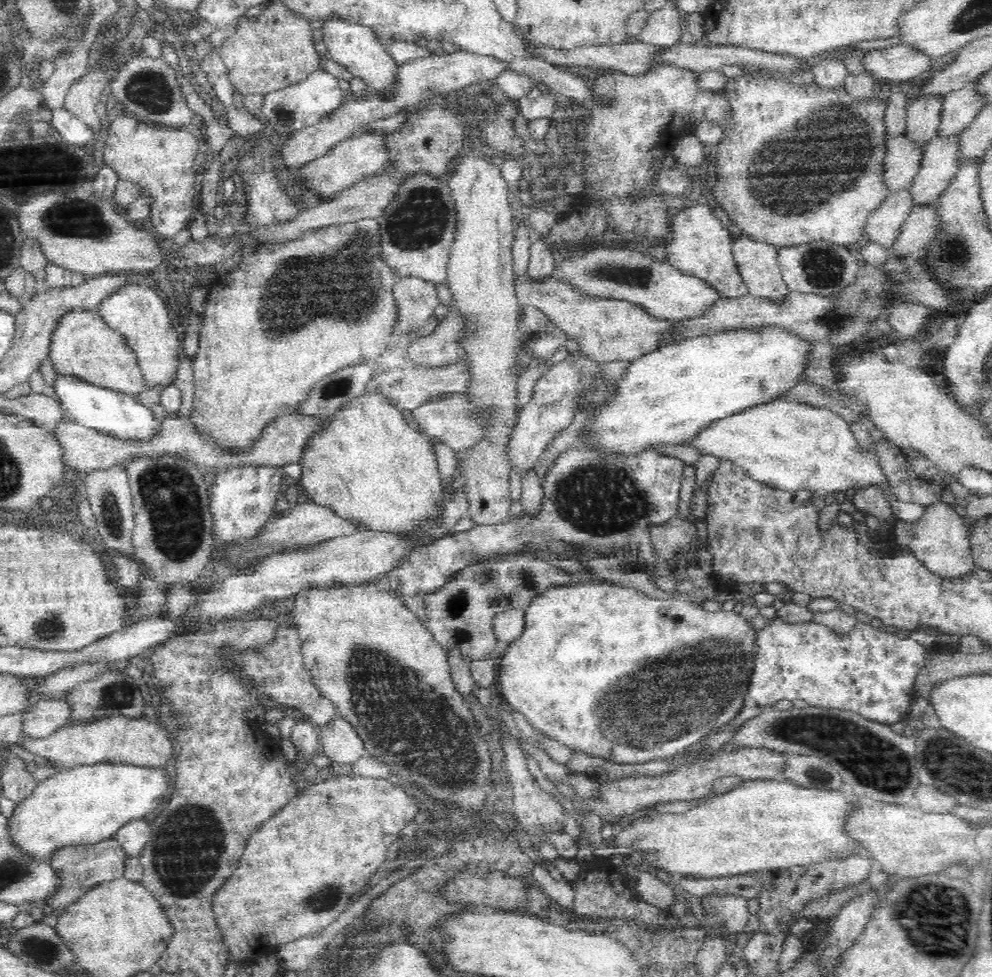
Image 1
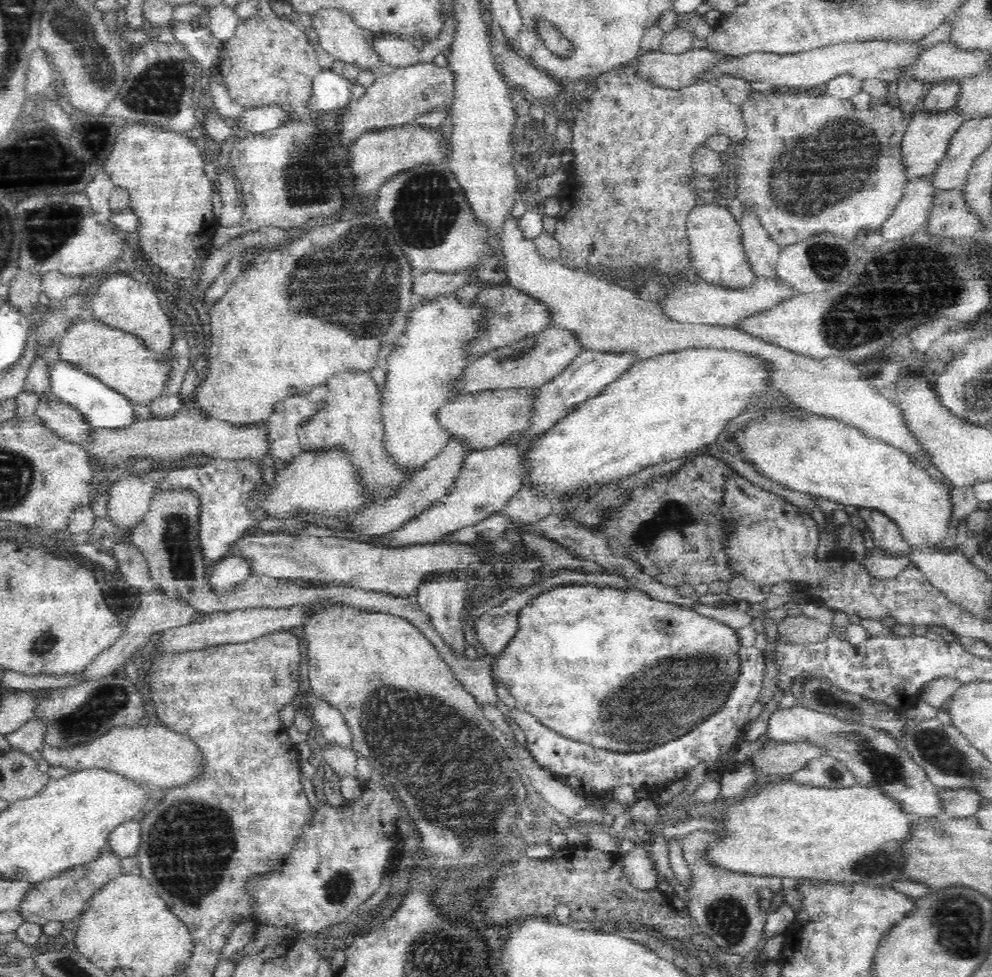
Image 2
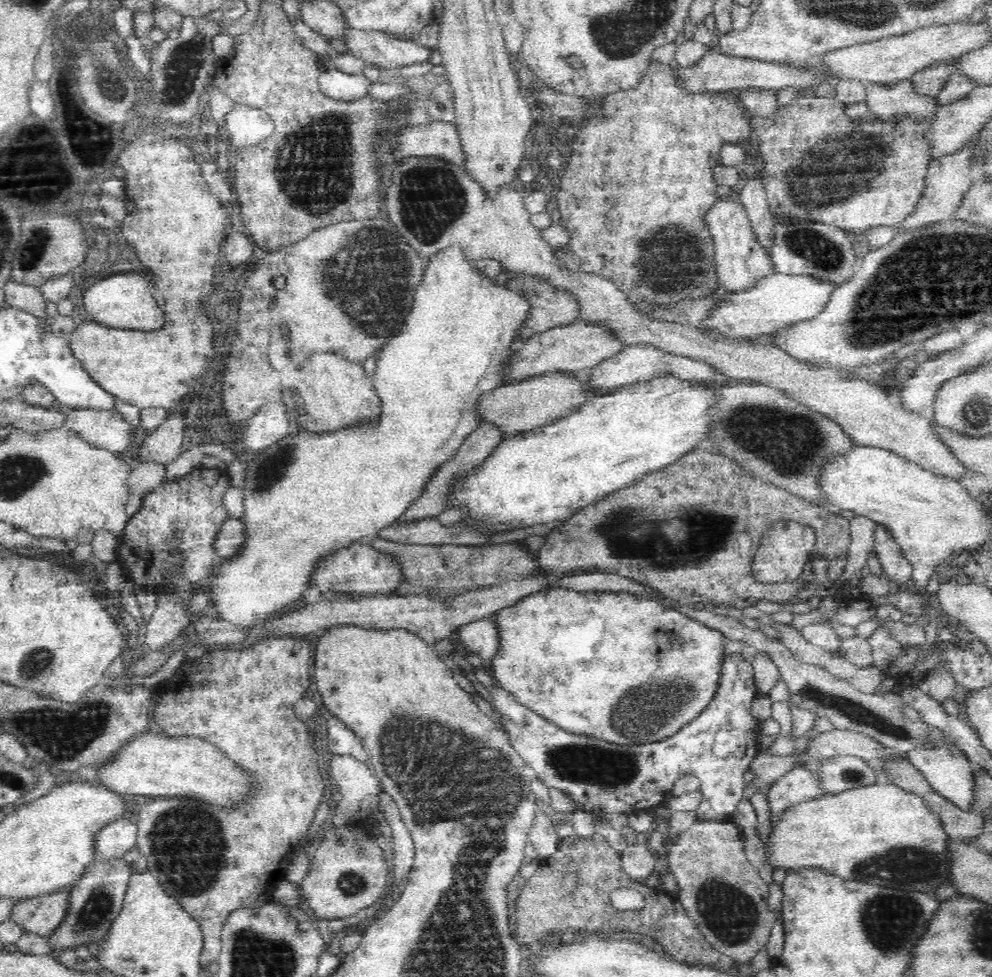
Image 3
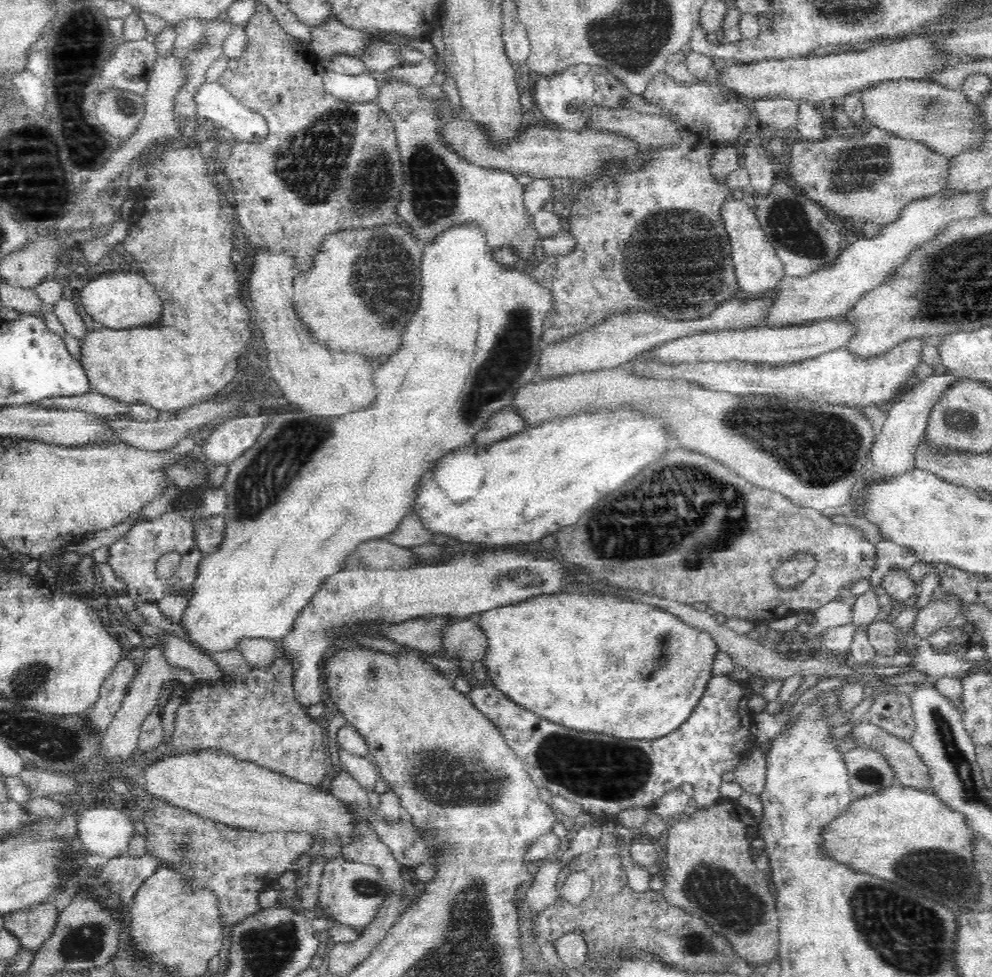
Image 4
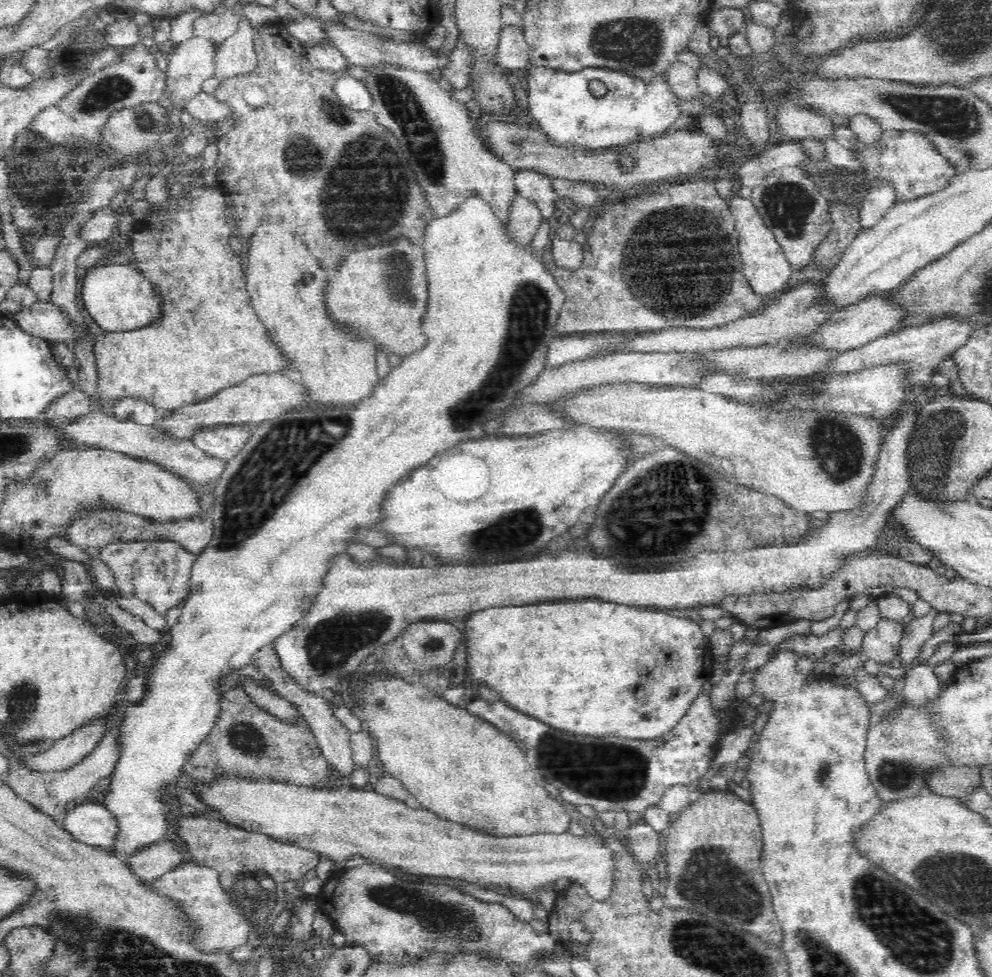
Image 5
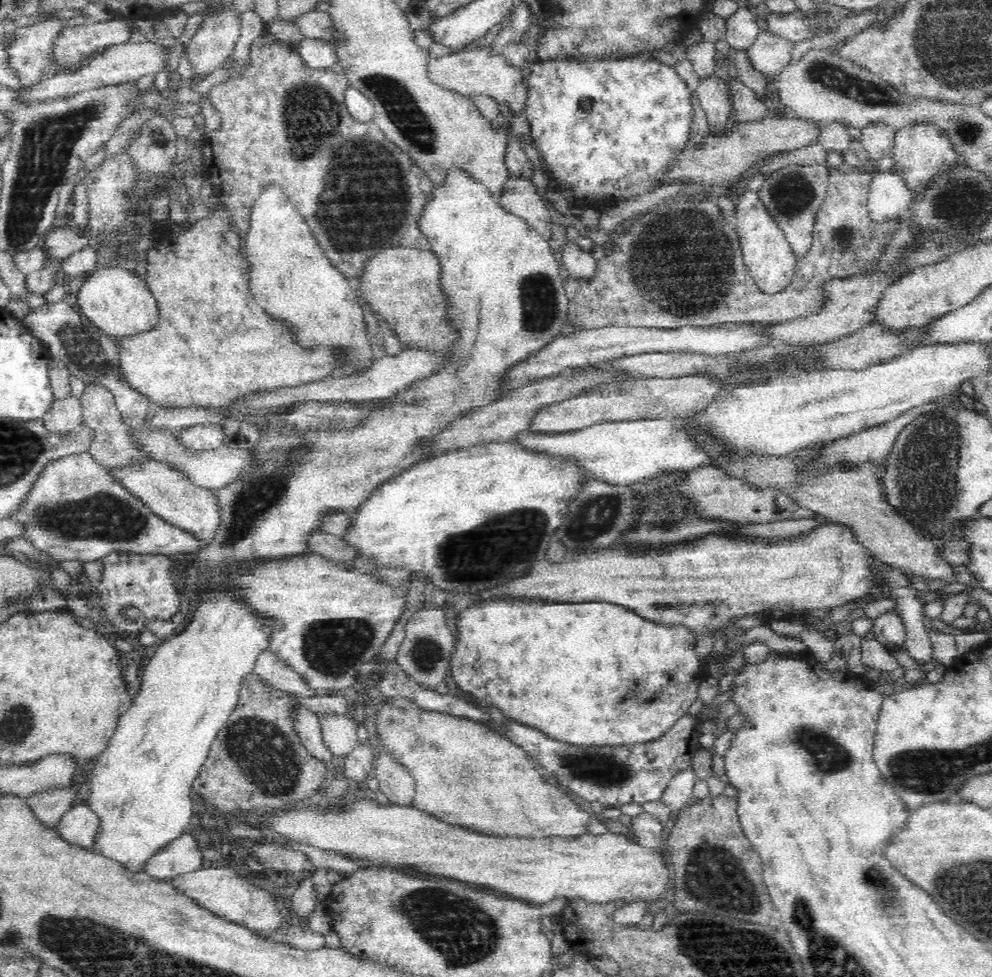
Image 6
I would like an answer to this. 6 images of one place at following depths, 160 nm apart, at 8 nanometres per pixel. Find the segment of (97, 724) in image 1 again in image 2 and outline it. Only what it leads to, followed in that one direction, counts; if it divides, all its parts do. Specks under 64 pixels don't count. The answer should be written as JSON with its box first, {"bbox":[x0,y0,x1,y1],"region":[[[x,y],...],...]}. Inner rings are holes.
{"bbox":[41,721,201,790],"region":[[[147,721],[130,726],[114,725],[97,737],[67,747],[44,743],[41,751],[41,758],[52,767],[65,766],[74,771],[89,768],[110,769],[130,777],[136,783],[164,790],[181,785],[201,773],[199,750],[187,736],[164,724],[154,726]]]}

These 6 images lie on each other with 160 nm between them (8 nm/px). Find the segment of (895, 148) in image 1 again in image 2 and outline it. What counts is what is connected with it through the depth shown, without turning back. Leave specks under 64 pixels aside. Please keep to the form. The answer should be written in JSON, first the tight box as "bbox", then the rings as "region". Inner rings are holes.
{"bbox":[900,108,964,179],"region":[[[950,108],[944,114],[928,114],[927,112],[915,112],[906,125],[902,140],[900,141],[901,159],[905,173],[910,179],[918,179],[928,176],[935,171],[938,161],[945,152],[949,138],[964,122],[955,108]]]}

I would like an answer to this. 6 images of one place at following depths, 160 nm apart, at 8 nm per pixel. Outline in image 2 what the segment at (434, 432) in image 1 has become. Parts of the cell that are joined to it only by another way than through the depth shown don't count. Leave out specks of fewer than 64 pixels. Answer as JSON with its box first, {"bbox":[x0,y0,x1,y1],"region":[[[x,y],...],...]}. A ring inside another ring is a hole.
{"bbox":[436,388,536,451],"region":[[[508,388],[458,395],[436,409],[438,427],[470,451],[482,451],[504,443],[514,433],[528,428],[536,388]]]}

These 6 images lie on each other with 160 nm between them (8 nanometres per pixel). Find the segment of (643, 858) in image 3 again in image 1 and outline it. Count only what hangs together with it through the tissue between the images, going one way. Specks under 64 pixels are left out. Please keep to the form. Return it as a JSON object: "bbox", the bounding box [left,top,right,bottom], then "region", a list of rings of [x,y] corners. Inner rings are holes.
{"bbox":[636,871,677,914],"region":[[[638,871],[636,890],[643,902],[658,908],[664,914],[670,914],[670,906],[677,902],[673,884],[664,883],[648,871]]]}

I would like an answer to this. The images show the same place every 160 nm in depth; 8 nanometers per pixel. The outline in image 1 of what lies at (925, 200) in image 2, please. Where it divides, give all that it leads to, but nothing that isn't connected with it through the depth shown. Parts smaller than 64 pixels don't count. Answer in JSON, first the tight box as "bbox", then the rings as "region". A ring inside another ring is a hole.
{"bbox":[861,190,913,249],"region":[[[908,190],[888,193],[866,218],[861,236],[888,249],[913,207]]]}

